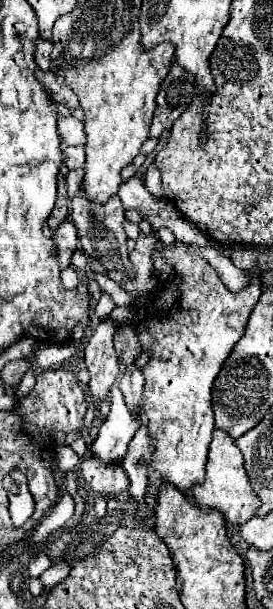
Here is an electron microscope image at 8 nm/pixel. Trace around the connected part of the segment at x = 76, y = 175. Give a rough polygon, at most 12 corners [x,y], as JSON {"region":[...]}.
{"region":[[82,169],[66,175],[68,197],[76,195],[82,183]]}

